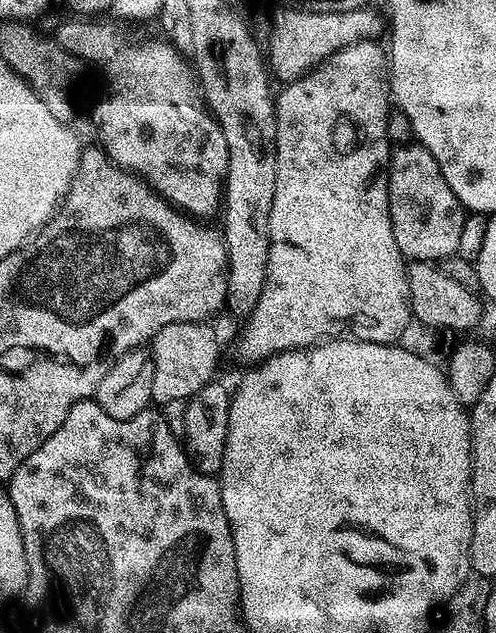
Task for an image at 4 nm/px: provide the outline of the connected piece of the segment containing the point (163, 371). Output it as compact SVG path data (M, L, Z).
M181 322L180 324L168 324L156 332L156 336L149 343L150 351L150 387L152 399L157 402L185 403L200 388L204 388L215 377L214 369L218 366L218 338L214 330L206 322Z

